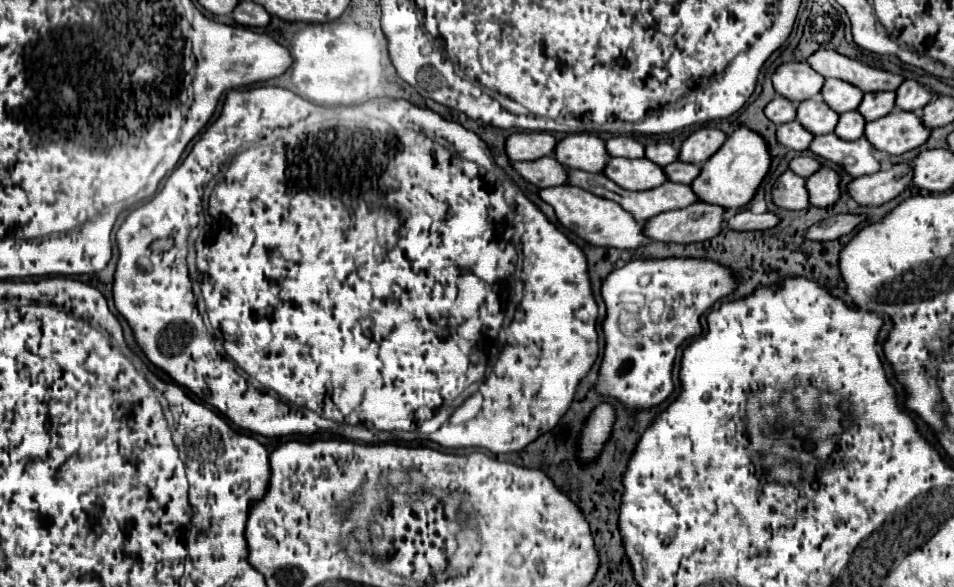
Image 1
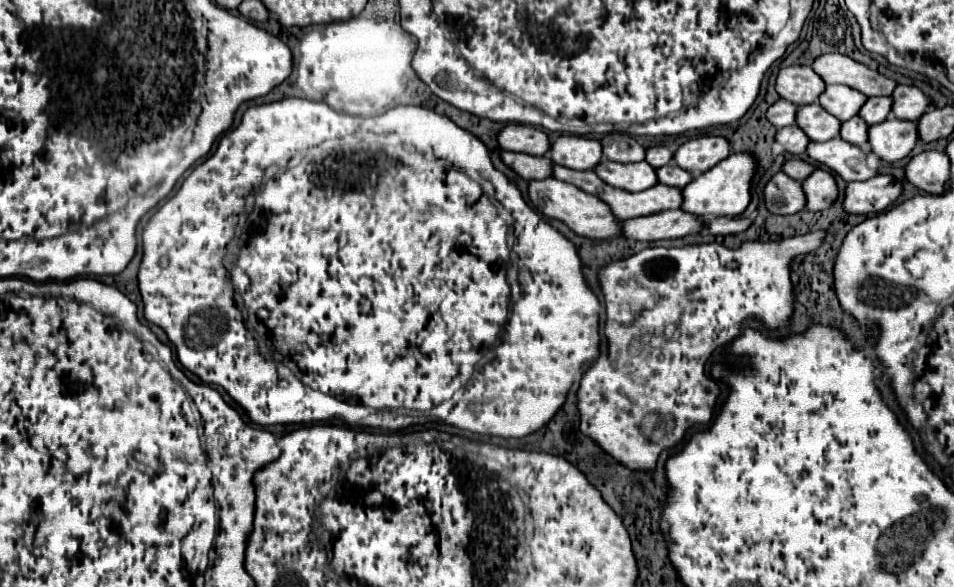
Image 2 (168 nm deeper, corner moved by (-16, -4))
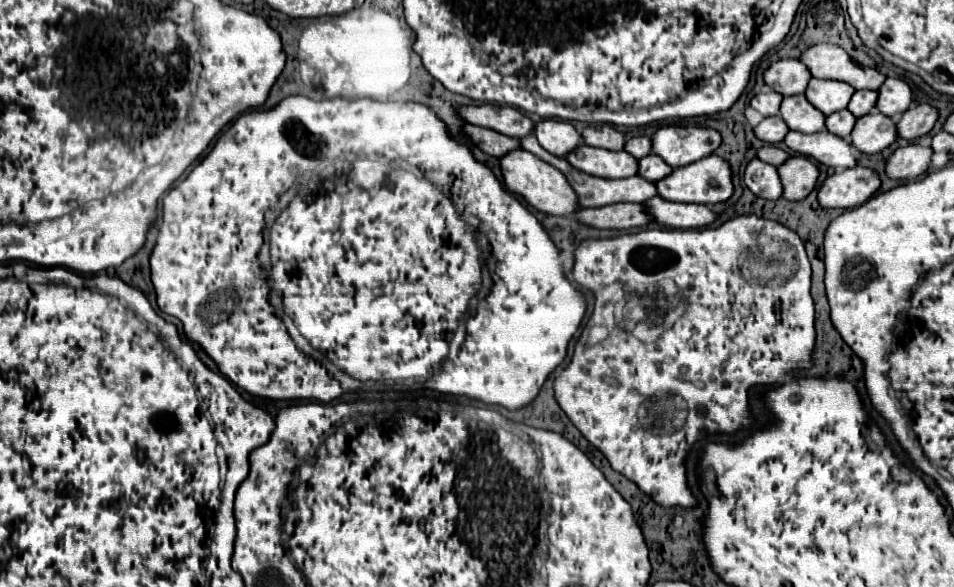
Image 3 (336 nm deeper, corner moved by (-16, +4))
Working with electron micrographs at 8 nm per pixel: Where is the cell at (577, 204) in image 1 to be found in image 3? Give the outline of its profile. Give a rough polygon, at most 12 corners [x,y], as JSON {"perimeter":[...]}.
{"perimeter":[[526,150],[500,158],[508,190],[536,210],[580,210],[566,176]]}

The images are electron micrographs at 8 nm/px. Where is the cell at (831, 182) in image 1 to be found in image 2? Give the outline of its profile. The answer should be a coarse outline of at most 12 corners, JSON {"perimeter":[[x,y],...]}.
{"perimeter":[[816,168],[802,180],[806,210],[826,210],[838,198],[832,174]]}

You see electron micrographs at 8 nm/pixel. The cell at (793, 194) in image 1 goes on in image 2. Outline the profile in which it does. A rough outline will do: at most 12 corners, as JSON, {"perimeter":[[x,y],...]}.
{"perimeter":[[776,172],[764,186],[772,214],[804,210],[798,180]]}

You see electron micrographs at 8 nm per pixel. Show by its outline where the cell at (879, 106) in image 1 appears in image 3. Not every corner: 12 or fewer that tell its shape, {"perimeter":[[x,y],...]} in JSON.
{"perimeter":[[854,92],[848,110],[856,118],[876,108],[878,92]]}

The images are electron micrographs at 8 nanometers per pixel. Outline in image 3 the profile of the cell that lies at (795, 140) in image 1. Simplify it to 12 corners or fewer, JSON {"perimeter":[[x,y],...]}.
{"perimeter":[[780,116],[764,118],[754,134],[768,142],[780,144],[790,128]]}

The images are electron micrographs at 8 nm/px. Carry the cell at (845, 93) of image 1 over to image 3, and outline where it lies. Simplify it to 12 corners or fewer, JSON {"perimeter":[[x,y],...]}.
{"perimeter":[[812,78],[806,98],[826,116],[848,106],[854,88]]}

